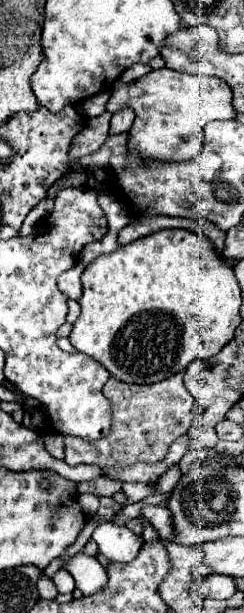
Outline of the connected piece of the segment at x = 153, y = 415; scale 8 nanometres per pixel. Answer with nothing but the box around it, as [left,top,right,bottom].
[64,374,194,466]

